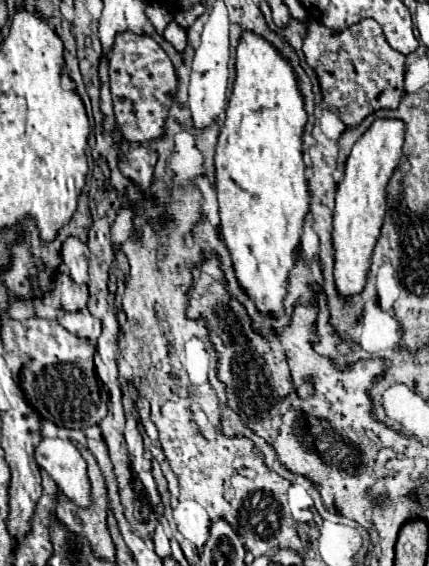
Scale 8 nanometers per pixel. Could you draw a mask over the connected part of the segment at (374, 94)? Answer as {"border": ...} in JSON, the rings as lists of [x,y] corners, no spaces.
{"border":[[[371,18],[361,20],[337,36],[321,22],[309,22],[303,52],[307,64],[317,72],[323,100],[347,128],[357,126],[365,116],[379,108],[395,108],[405,92],[405,56],[387,44],[381,26]]]}

